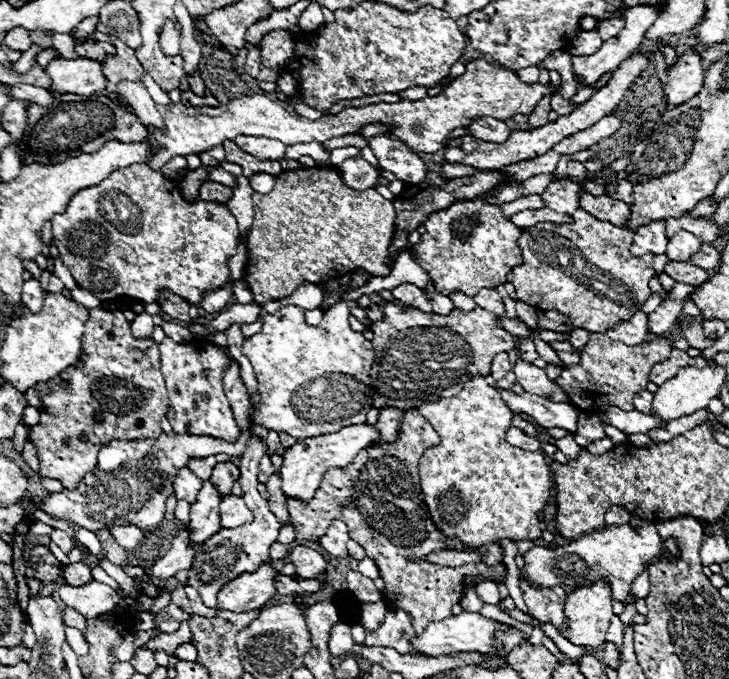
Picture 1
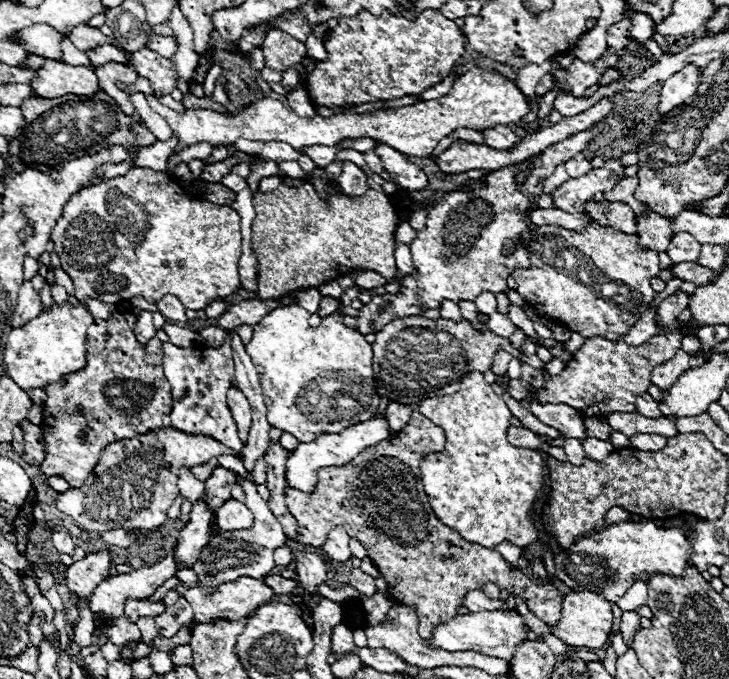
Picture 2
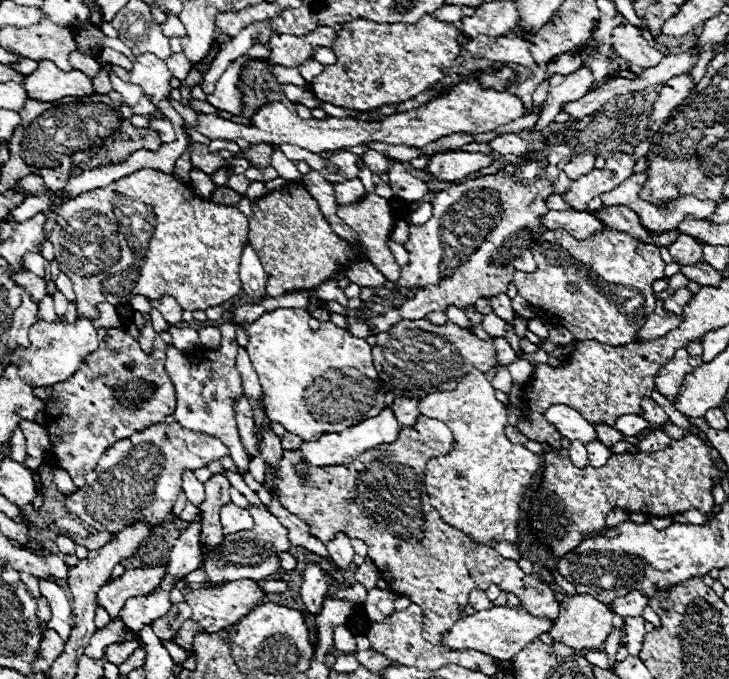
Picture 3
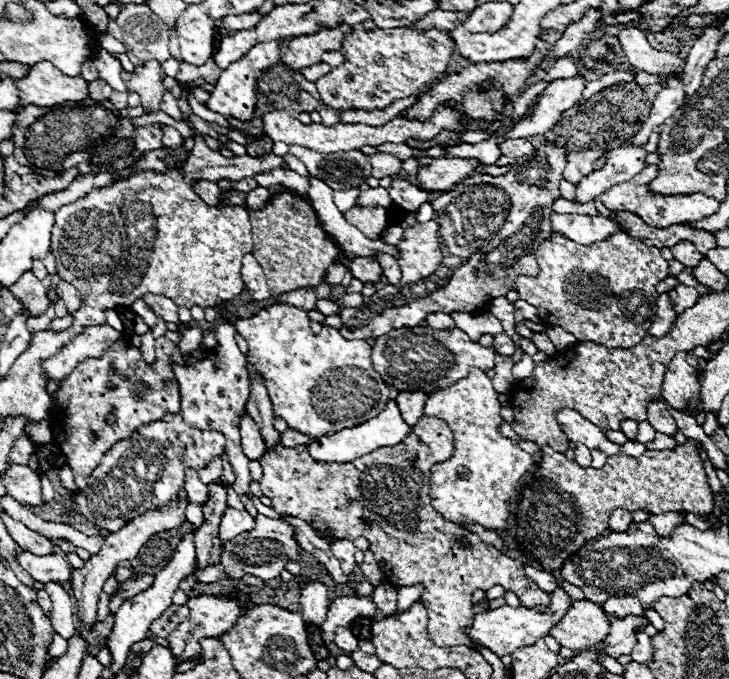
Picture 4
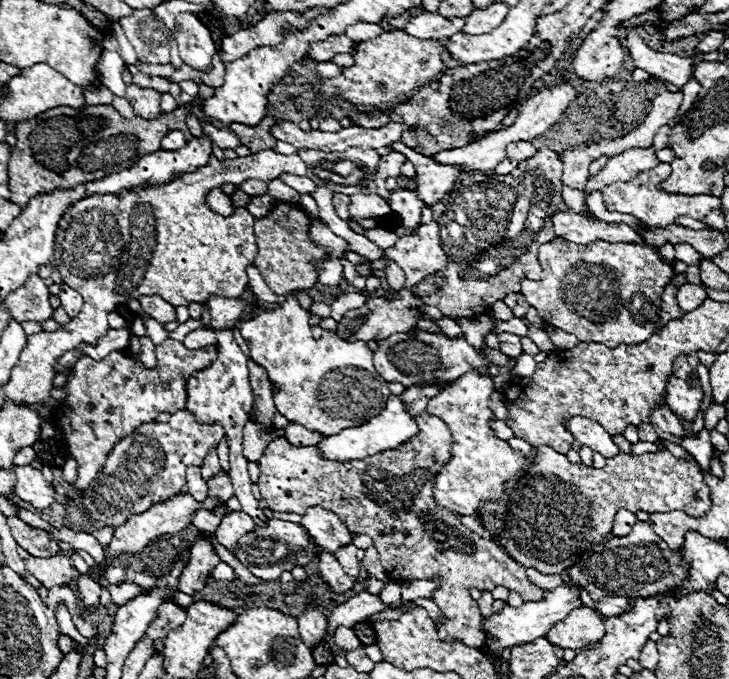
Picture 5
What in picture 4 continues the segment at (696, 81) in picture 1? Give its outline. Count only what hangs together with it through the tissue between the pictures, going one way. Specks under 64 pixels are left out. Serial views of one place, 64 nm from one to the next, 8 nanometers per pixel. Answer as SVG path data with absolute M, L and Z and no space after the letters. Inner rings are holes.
M670 78L666 82L664 90L656 96L656 100L652 104L652 110L650 110L650 116L644 122L644 126L638 130L638 134L632 138L632 144L634 146L644 144L648 140L648 136L656 130L656 126L664 124L664 120L670 118L682 106L684 98L686 98L686 92L684 92L682 78Z

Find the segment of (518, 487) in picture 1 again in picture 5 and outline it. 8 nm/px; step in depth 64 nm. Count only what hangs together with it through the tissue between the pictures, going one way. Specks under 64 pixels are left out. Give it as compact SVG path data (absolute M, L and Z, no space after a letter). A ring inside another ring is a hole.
M474 368L430 398L426 408L426 412L444 420L452 432L452 458L436 474L434 500L440 508L454 512L454 516L482 518L480 510L496 506L506 492L506 484L520 478L526 468L526 454L512 450L510 444L496 438L490 428L490 422L496 420L490 410L492 392L492 380Z

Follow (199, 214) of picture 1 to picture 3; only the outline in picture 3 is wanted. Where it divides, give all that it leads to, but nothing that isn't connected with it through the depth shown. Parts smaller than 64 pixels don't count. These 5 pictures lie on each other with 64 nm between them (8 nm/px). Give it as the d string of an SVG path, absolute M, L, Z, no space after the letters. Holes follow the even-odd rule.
M142 168L130 176L124 176L104 188L96 188L90 192L82 192L76 198L66 200L60 210L58 210L58 220L56 220L58 228L62 228L62 232L52 232L50 234L50 242L54 246L56 252L56 260L60 264L60 270L72 280L74 290L76 290L76 302L78 302L78 314L82 314L84 318L94 320L98 316L96 312L96 304L98 302L110 302L110 304L126 304L130 302L134 296L146 296L150 300L156 300L158 296L174 296L180 306L184 310L206 310L210 306L222 304L228 298L236 296L242 290L240 278L238 278L238 266L240 266L240 256L242 256L242 248L248 240L248 220L235 206L224 206L221 204L212 203L194 196L180 180L176 180L172 174L164 174L164 172L156 172L152 168Z

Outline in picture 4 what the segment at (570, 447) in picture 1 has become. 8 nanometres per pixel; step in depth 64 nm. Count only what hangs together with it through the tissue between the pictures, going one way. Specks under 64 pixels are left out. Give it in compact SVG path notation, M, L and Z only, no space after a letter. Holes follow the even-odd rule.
M576 444L576 448L574 448L574 460L576 460L582 468L588 468L590 462L592 462L590 450L588 450L584 444Z

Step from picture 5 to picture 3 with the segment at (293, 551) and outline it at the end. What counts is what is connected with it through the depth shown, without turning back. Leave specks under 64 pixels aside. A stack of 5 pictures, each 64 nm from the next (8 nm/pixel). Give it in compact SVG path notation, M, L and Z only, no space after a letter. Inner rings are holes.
M250 504L248 508L256 522L254 528L250 532L236 532L234 536L224 536L222 544L218 544L218 548L214 548L214 552L210 552L206 558L202 558L200 568L204 570L208 584L240 580L240 578L266 580L268 576L272 576L280 570L278 552L288 552L292 548L292 544L288 540L288 530L278 522L276 516L272 516L266 508L258 508L254 504Z

